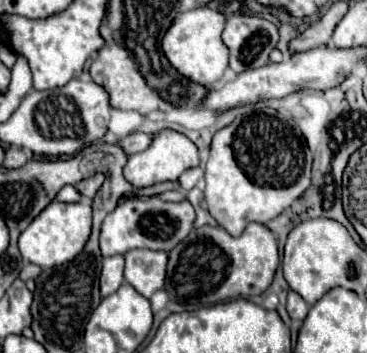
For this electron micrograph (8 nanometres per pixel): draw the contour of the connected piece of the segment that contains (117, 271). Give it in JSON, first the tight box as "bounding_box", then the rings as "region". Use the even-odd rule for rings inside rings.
{"bounding_box":[99,255,123,297],"region":[[[113,255],[103,261],[99,281],[101,281],[101,295],[103,297],[115,293],[121,287],[121,283],[123,283],[123,255]]]}

